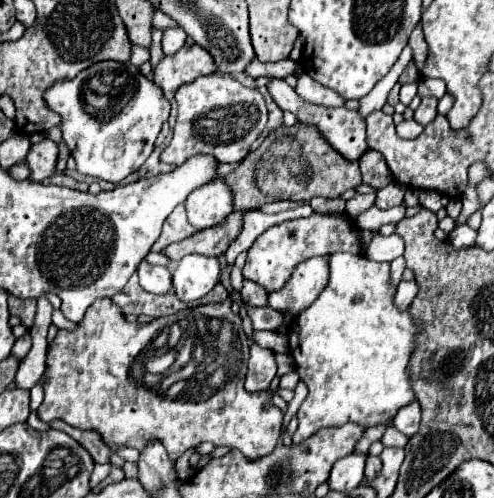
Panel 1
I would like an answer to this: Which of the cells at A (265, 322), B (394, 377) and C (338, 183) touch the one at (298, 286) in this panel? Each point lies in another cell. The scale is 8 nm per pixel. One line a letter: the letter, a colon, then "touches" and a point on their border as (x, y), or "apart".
A: touches (274, 309)
B: touches (321, 289)
C: apart

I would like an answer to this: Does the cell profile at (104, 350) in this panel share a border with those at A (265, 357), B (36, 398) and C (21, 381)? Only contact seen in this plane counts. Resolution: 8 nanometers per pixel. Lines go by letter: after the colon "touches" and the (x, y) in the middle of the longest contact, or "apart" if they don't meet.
A: touches (245, 375)
B: touches (43, 393)
C: touches (45, 360)

